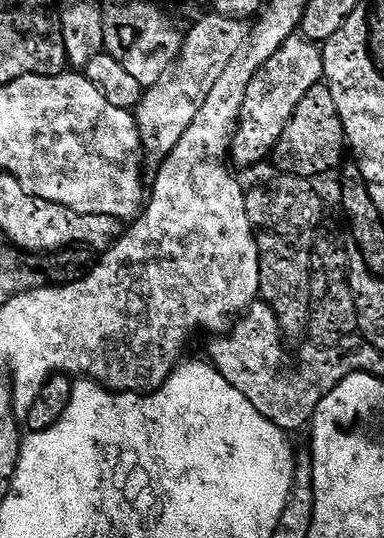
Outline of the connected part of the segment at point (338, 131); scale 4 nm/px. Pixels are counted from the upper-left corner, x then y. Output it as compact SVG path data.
M327 84L310 88L310 92L306 92L306 96L298 100L298 108L294 108L294 116L284 129L283 146L288 154L280 158L281 171L294 173L299 178L316 180L319 174L341 169L346 158L346 139L338 107L334 105L334 96Z

